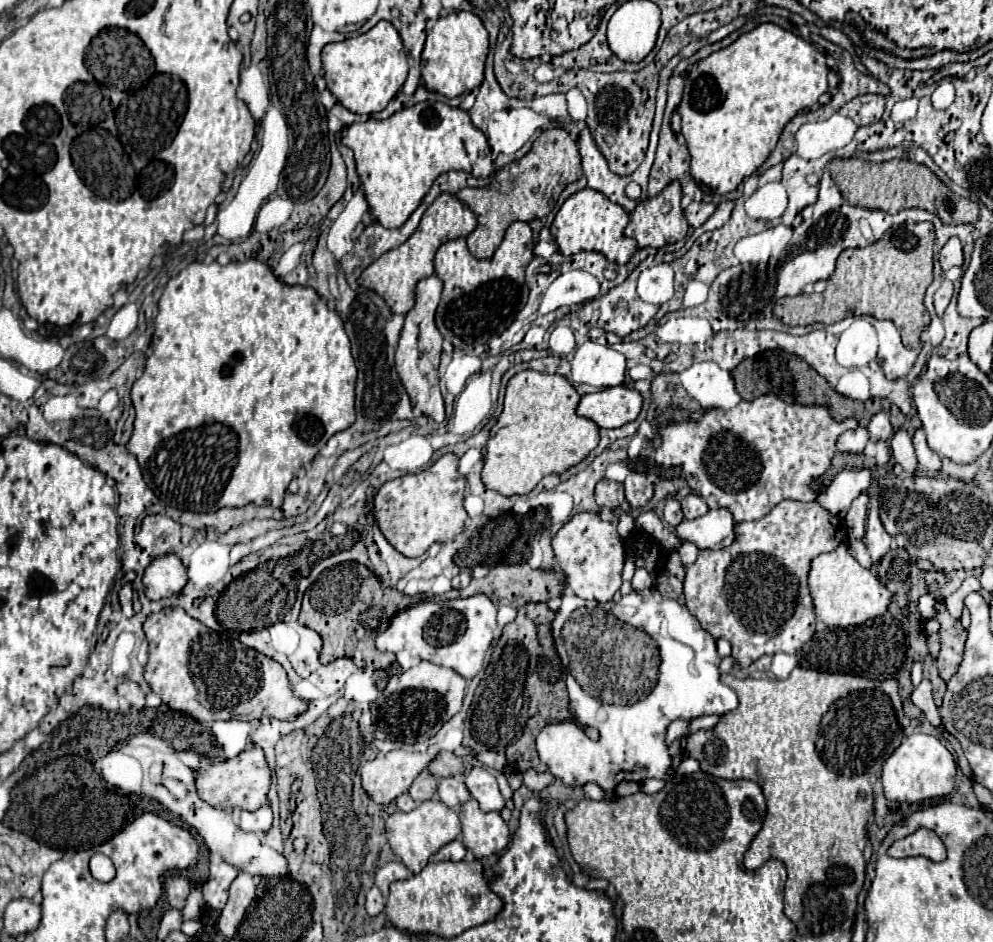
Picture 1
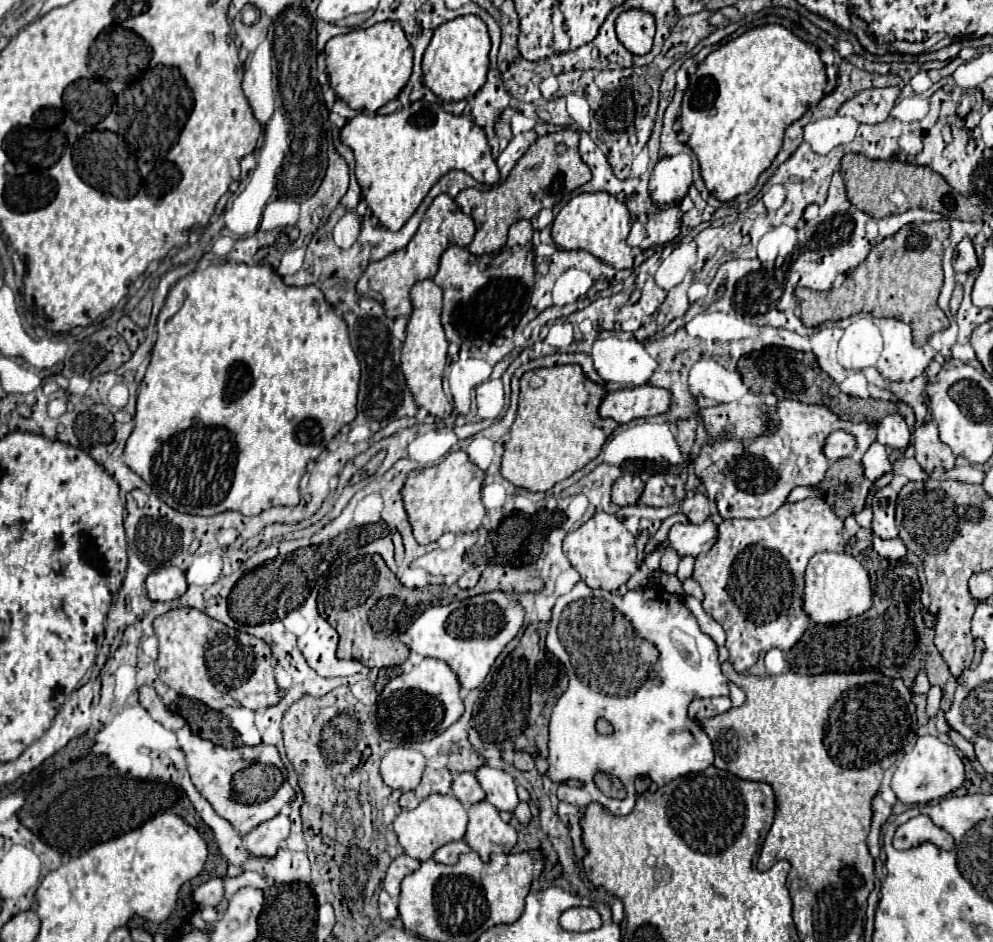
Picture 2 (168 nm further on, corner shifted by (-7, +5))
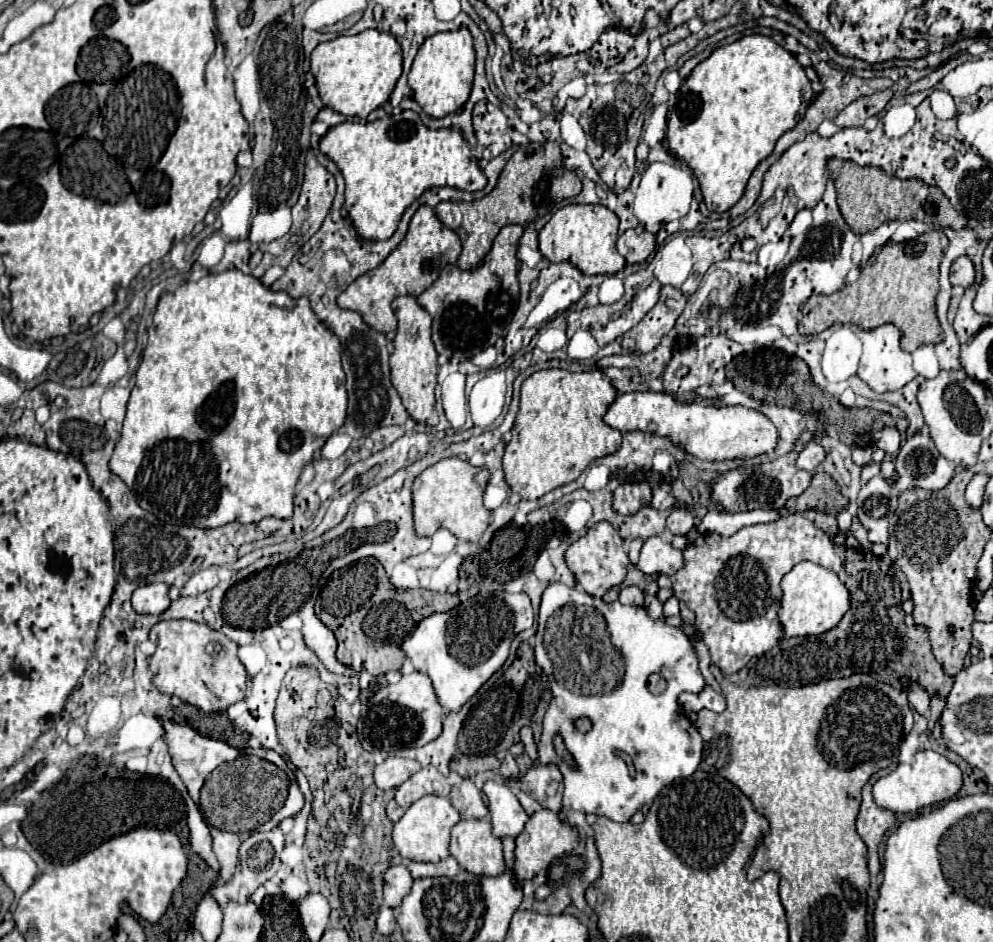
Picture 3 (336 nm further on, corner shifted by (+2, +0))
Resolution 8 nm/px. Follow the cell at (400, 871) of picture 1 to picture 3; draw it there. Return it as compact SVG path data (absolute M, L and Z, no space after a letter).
M390 865L384 873L384 905L396 909L404 895L410 891L410 883L412 883L412 875L408 871L408 867L402 865Z

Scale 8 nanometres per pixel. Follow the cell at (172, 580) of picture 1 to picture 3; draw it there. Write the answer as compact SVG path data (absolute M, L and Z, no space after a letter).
M150 583L142 585L132 595L132 607L136 613L154 613L160 615L170 607L168 585L166 583Z

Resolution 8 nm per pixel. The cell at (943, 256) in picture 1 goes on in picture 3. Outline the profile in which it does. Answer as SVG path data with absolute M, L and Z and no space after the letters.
M966 255L958 257L952 263L950 281L952 281L952 285L962 285L962 287L968 287L968 285L974 283L974 265Z

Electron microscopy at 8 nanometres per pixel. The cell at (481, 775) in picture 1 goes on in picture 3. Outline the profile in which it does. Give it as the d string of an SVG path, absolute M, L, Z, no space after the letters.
M488 779L482 785L482 793L488 797L488 809L490 809L490 817L492 817L492 833L498 839L502 839L506 835L516 837L524 829L528 815L520 807L512 789L508 785L504 785L502 781Z

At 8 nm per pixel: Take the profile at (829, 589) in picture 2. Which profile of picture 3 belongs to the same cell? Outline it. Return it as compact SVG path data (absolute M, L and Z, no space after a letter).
M812 561L798 563L790 573L782 579L782 603L778 619L784 627L786 637L802 637L802 635L820 635L838 625L844 613L850 609L850 591L840 581L840 577Z

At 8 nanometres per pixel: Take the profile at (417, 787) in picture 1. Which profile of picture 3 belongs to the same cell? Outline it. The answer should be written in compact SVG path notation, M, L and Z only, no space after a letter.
M426 765L396 789L394 799L402 809L408 809L414 801L430 793L446 797L450 793L450 783L436 767Z

